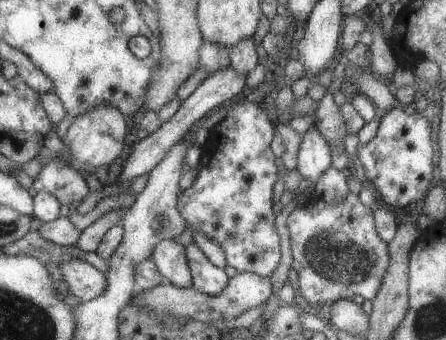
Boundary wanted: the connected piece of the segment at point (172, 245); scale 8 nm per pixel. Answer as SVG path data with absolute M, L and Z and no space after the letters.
M161 239L153 249L150 259L167 283L176 287L192 286L190 270L184 255L184 246L173 239Z

